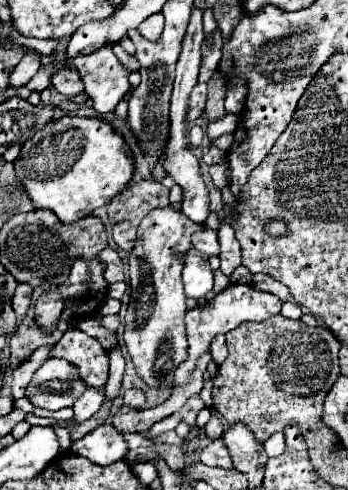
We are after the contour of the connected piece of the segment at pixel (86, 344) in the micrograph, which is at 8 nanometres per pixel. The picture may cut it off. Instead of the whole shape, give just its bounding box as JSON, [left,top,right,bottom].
[51,328,109,390]

